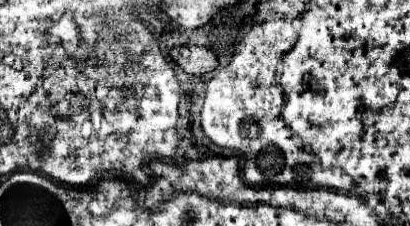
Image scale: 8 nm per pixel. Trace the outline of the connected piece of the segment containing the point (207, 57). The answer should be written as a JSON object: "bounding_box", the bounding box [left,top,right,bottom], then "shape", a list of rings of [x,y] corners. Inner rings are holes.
{"bounding_box":[171,45,217,77],"shape":[[[199,45],[173,47],[171,57],[185,73],[195,75],[195,77],[201,77],[217,67],[217,57],[213,55],[213,51]]]}

